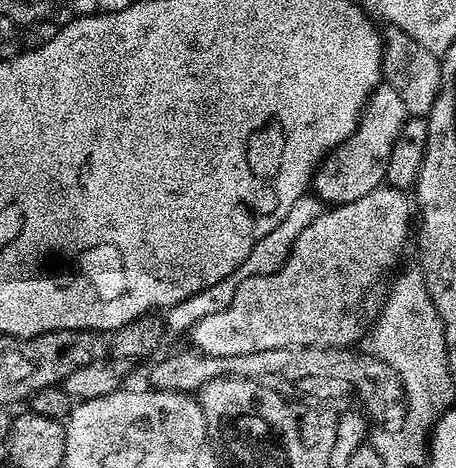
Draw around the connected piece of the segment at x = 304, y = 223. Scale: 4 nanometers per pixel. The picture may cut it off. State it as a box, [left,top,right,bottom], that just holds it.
[166,196,324,335]

